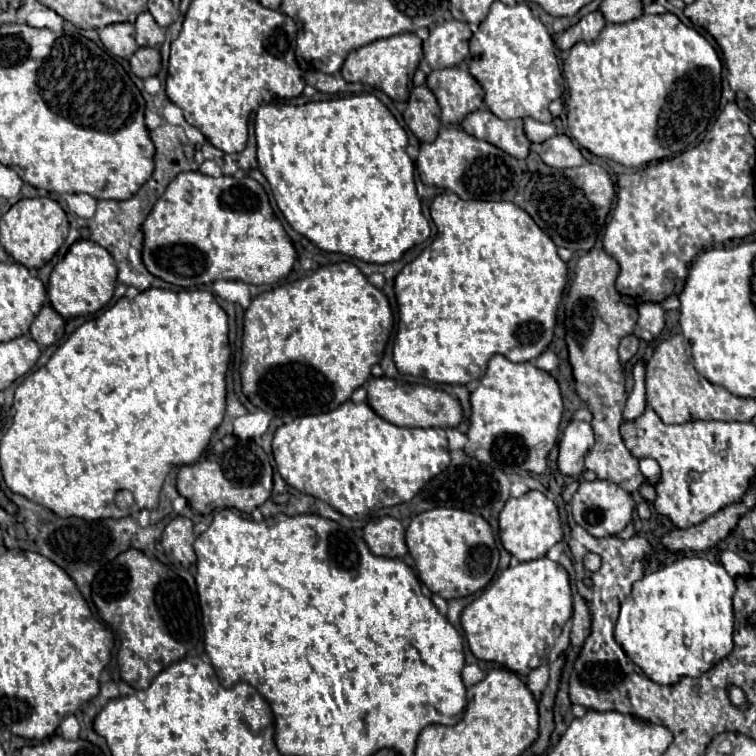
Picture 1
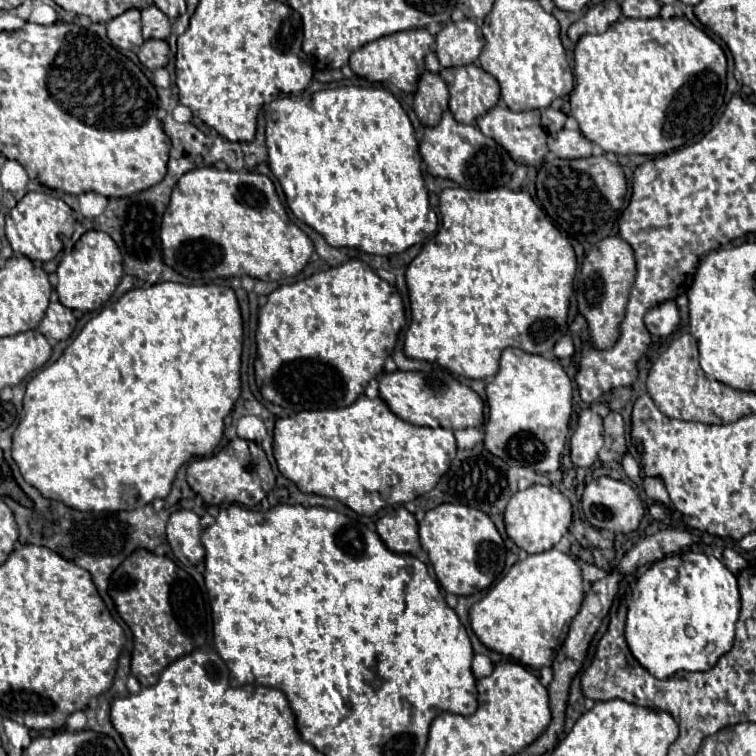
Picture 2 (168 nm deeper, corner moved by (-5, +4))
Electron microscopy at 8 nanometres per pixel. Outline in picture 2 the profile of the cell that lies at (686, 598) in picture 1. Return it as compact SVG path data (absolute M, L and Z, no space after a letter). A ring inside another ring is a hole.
M681 552L655 562L635 584L627 606L625 640L637 662L655 678L669 678L677 670L705 672L717 664L717 658L731 650L735 622L739 618L739 588L733 572L721 560L697 552Z

